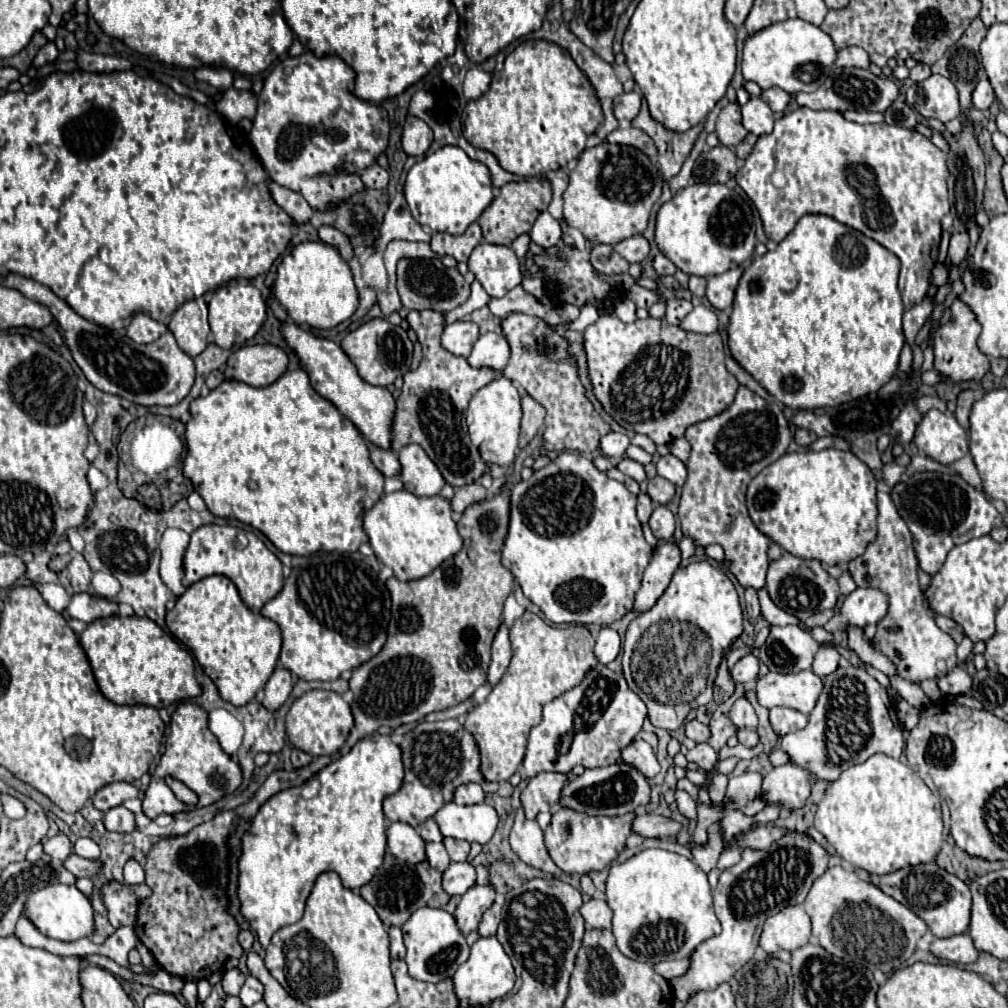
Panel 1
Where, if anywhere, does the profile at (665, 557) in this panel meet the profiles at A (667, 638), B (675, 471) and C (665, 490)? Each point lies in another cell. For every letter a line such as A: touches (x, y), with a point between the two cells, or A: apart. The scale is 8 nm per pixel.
A: touches (662, 593)
B: apart
C: apart

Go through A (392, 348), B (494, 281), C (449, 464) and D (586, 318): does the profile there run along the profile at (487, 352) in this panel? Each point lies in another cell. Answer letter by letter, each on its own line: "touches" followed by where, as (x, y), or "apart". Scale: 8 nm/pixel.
A: apart
B: apart
C: touches (482, 366)
D: apart

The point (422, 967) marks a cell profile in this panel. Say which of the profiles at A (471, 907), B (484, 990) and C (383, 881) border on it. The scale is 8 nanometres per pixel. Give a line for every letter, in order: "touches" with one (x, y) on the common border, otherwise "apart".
A: touches (458, 927)
B: touches (464, 961)
C: touches (419, 908)

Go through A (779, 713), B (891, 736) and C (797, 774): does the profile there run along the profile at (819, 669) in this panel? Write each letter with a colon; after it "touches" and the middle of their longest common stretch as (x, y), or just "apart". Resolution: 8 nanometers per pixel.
A: apart
B: touches (832, 672)
C: apart

